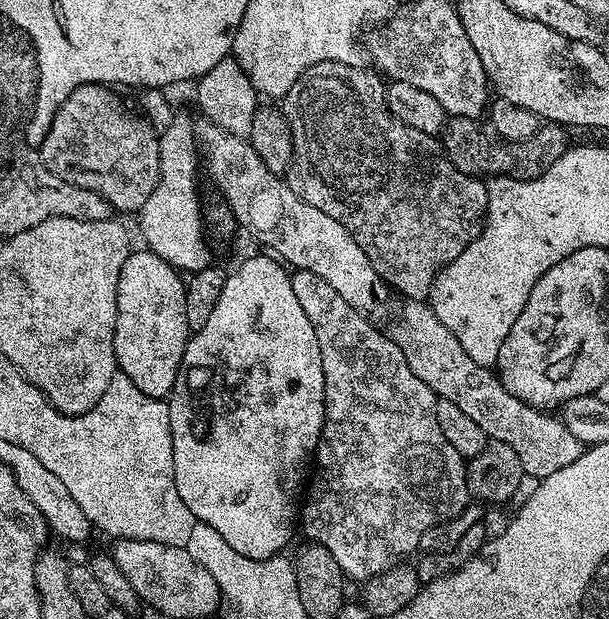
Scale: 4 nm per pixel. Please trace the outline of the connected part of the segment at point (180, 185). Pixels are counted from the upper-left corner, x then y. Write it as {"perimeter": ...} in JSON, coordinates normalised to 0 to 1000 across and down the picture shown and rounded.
{"perimeter":[[[291,187],[287,194],[279,200],[279,207],[261,212],[259,216],[263,226],[263,244],[259,246],[259,297],[253,297],[253,310],[246,310],[246,323],[240,323],[240,330],[227,342],[227,352],[230,352],[230,378],[236,383],[235,396],[253,405],[259,414],[266,414],[266,420],[273,420],[282,430],[287,430],[291,436],[297,439],[320,439],[338,433],[350,422],[348,410],[342,405],[342,397],[335,393],[338,386],[338,367],[335,363],[335,347],[332,344],[332,331],[328,333],[328,307],[322,302],[322,262],[325,268],[325,237],[322,233],[320,215],[300,197],[300,189]]]}

